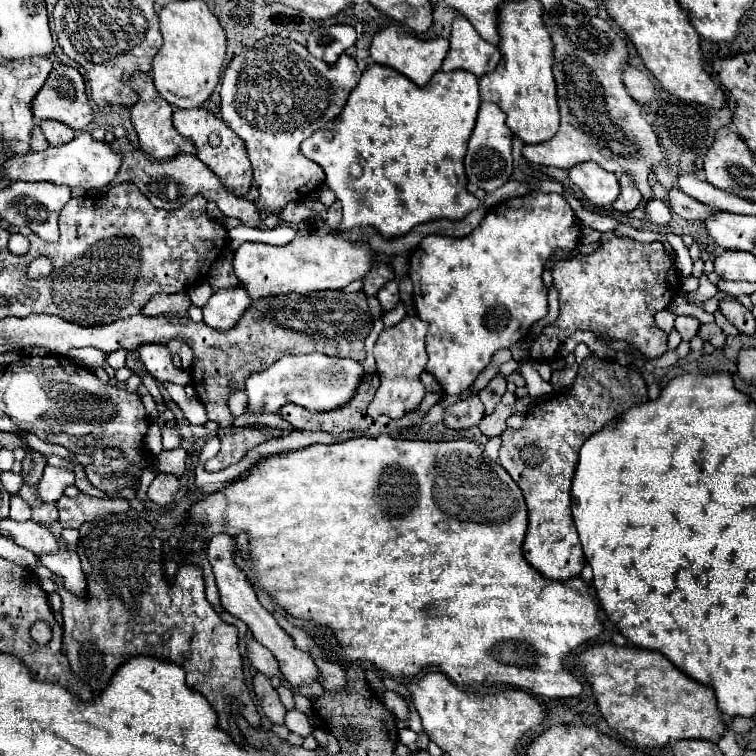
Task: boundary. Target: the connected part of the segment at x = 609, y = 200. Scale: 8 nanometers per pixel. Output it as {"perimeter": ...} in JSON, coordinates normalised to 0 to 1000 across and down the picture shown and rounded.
{"perimeter":[[[771,214],[753,225],[753,238],[769,249],[769,254],[787,272],[808,272],[819,259],[816,233],[798,225],[787,214]]]}

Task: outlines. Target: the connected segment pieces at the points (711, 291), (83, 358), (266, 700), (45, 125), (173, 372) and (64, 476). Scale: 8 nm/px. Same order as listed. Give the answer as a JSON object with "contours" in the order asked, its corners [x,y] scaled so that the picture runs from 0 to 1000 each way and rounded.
{"contours":[[[[930,362],[930,365],[925,368],[925,381],[922,381],[922,386],[917,386],[917,389],[911,389],[911,392],[914,392],[917,399],[927,399],[927,397],[943,394],[946,389],[948,389],[948,381],[938,373],[935,362]]],[[[107,460],[107,463],[97,463],[97,466],[89,466],[89,471],[94,476],[99,476],[102,481],[107,484],[115,484],[115,487],[139,487],[142,481],[142,468],[139,466],[131,466],[128,460]]],[[[340,889],[335,894],[335,913],[343,923],[343,931],[351,942],[351,947],[361,955],[361,958],[374,958],[374,950],[377,950],[377,937],[369,926],[369,918],[366,913],[358,907],[358,899],[353,894],[348,894],[345,889]]],[[[57,159],[57,161],[52,161],[52,167],[65,190],[83,190],[83,188],[91,188],[99,183],[99,175],[94,169],[89,169],[86,164],[78,164],[73,159]]],[[[187,455],[181,460],[189,484],[194,487],[194,492],[200,497],[205,497],[213,505],[231,505],[239,511],[247,511],[253,505],[247,492],[239,492],[229,484],[226,479],[226,468],[221,463],[221,458],[216,455]]],[[[60,616],[57,622],[57,632],[49,640],[52,648],[52,659],[60,664],[75,664],[89,643],[99,640],[99,627],[97,622],[86,622],[86,619],[73,619],[73,616]]]]}

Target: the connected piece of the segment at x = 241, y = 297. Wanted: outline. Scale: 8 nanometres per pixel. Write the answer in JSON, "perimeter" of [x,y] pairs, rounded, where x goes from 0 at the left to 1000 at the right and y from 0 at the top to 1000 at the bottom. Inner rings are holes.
{"perimeter":[[[321,378],[295,381],[290,386],[282,386],[276,399],[269,405],[269,423],[279,434],[303,437],[306,431],[311,431],[311,423],[316,423],[329,402],[332,394],[327,392],[327,384]]]}

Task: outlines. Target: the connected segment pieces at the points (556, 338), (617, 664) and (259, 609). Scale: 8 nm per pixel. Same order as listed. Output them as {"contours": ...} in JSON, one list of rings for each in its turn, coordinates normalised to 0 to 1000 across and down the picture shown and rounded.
{"contours":[[[[813,307],[798,310],[784,336],[734,347],[731,376],[739,384],[742,413],[734,429],[724,431],[705,452],[705,479],[726,479],[745,450],[763,437],[787,437],[806,450],[827,450],[858,476],[880,468],[882,442],[869,434],[864,418],[896,392],[898,362],[874,320],[848,323],[827,312],[813,312]]],[[[795,852],[769,862],[761,878],[784,907],[790,934],[806,960],[843,987],[869,989],[906,976],[951,981],[962,968],[943,910],[906,894],[872,862]]],[[[284,706],[274,714],[274,722],[271,722],[271,733],[276,735],[276,743],[282,749],[282,757],[284,757],[284,765],[287,765],[287,778],[290,778],[290,788],[292,788],[292,799],[300,810],[306,810],[308,815],[319,817],[332,839],[351,854],[358,860],[358,865],[366,870],[369,876],[369,886],[374,892],[374,897],[388,907],[398,907],[403,902],[414,902],[419,899],[419,884],[417,884],[417,876],[411,873],[409,865],[398,862],[398,860],[390,860],[390,852],[385,847],[382,839],[377,839],[372,833],[372,828],[364,823],[364,817],[358,815],[356,807],[351,807],[343,794],[340,794],[340,786],[335,780],[335,772],[327,762],[327,757],[321,757],[321,751],[313,749],[311,738],[313,738],[313,717],[311,712],[303,712],[300,706]]]]}

